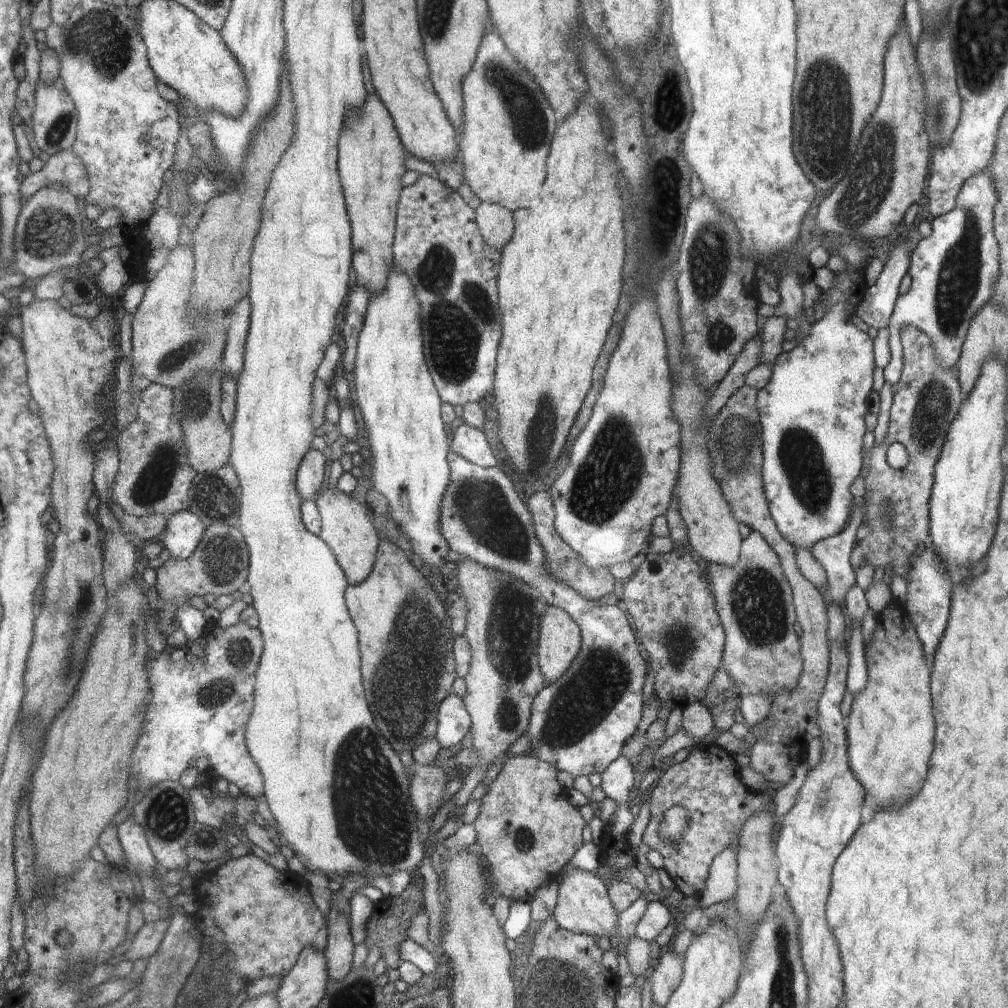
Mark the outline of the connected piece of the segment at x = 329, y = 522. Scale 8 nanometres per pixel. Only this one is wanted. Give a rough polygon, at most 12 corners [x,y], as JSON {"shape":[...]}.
{"shape":[[324,487],[322,538],[349,586],[372,572],[378,536],[364,508]]}

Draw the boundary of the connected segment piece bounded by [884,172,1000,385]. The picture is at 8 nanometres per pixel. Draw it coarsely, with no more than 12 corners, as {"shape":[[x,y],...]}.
{"shape":[[971,176],[911,254],[890,317],[886,383],[901,330],[931,337],[956,368],[998,280],[999,191]]}

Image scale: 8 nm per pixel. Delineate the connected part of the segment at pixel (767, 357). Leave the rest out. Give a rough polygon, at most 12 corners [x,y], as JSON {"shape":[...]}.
{"shape":[[769,314],[760,334],[760,364],[783,354],[787,320]]}

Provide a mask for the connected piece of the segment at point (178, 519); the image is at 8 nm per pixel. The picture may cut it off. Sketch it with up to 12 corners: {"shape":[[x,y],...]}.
{"shape":[[191,509],[170,516],[165,547],[176,562],[200,548],[207,528]]}

